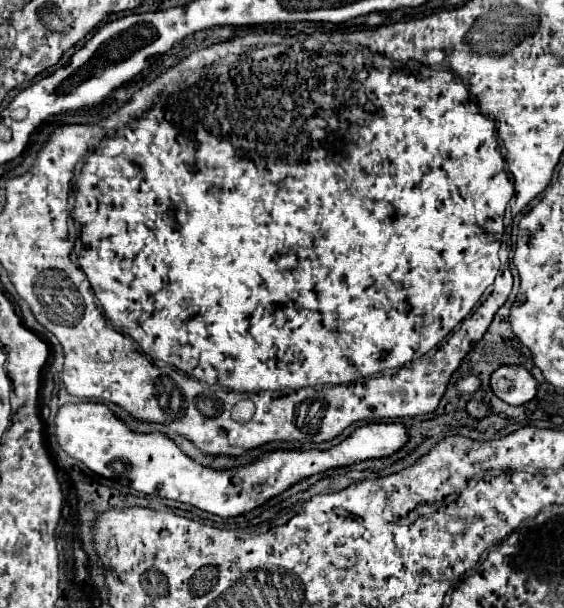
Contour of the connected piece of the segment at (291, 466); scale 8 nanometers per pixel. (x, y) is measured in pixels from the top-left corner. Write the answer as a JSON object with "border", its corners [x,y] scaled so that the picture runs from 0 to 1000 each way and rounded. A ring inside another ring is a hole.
{"border":[[[179,663],[108,666],[98,686],[98,715],[119,748],[151,762],[172,781],[200,788],[246,811],[310,821],[388,850],[420,850],[441,844],[551,781],[651,755],[690,752],[715,738],[715,732],[725,725],[722,706],[711,696],[654,696],[629,706],[619,722],[583,742],[484,742],[470,745],[441,768],[381,775],[324,748],[317,735],[289,712],[236,712]]]}

